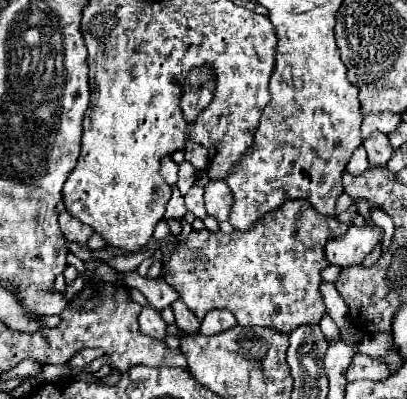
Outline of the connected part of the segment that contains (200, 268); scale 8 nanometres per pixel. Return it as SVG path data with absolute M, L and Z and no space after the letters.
M295 200L285 202L279 210L271 214L263 214L259 222L251 230L245 232L209 232L191 230L187 242L181 244L181 236L173 236L173 252L169 254L169 262L163 266L163 280L179 292L179 298L187 304L187 308L201 320L213 308L227 308L235 314L237 324L241 326L271 326L279 332L289 334L301 324L319 324L325 314L325 304L319 292L323 282L321 270L329 266L327 258L323 258L323 248L329 240L343 236L349 230L349 224L339 222L337 218L321 216L309 202Z

